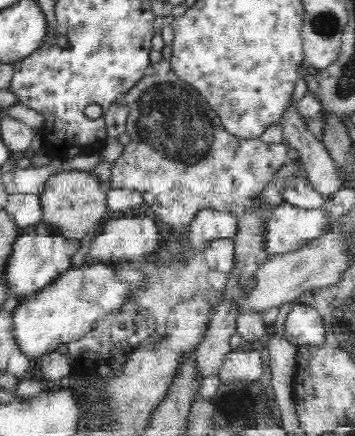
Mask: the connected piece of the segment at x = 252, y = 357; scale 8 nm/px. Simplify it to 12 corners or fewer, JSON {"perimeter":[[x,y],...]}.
{"perimeter":[[241,346],[224,358],[222,383],[257,382],[264,372],[262,352]]}

